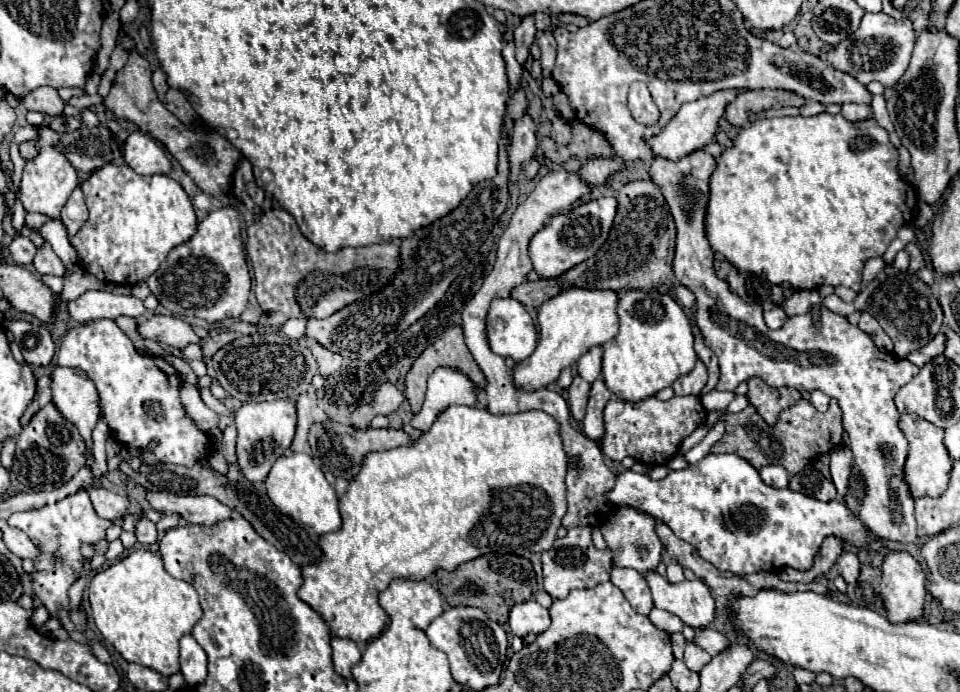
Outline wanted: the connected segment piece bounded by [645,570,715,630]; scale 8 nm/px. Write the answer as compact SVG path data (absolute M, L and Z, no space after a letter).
M647 570L645 580L651 588L655 606L679 616L691 628L705 628L715 618L715 600L701 580L669 584L655 570Z

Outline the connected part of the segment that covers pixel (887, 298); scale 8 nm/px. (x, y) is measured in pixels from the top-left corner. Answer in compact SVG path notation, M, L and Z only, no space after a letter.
M887 264L871 284L867 284L853 302L843 302L837 294L831 294L827 298L821 298L821 304L825 304L829 310L849 316L853 310L869 312L879 326L885 330L885 334L895 344L895 354L899 358L905 358L909 352L925 346L929 340L935 338L935 334L943 326L943 312L933 296L931 288L913 272L901 272L897 266Z

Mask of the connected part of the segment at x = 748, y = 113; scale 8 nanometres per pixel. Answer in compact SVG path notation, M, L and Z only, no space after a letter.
M747 90L735 96L725 108L725 120L733 126L747 124L755 114L783 106L803 106L805 98L789 90Z

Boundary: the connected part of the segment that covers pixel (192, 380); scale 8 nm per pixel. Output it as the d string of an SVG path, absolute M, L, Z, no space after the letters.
M167 354L165 356L165 360L169 360L173 366L175 366L175 370L179 372L179 376L185 380L185 382L189 382L189 384L197 384L197 376L193 374L193 370L191 370L191 366L183 360L183 358L179 358L179 356L173 356L173 354Z

